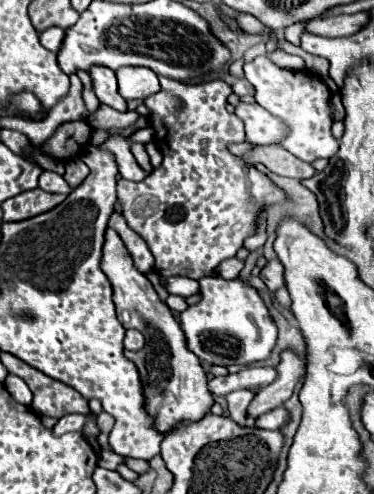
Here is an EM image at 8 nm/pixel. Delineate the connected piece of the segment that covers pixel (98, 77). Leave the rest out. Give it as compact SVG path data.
M90 66L88 74L92 78L94 92L102 104L108 104L114 110L126 110L126 100L118 94L118 88L116 88L114 70L106 66Z

